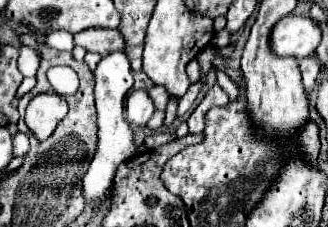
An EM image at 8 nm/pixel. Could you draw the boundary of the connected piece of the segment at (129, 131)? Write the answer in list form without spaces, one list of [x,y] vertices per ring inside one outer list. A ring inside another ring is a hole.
[[[113,52],[109,56],[101,58],[101,62],[97,64],[97,70],[95,70],[95,104],[97,104],[97,114],[99,114],[97,116],[97,148],[89,162],[89,170],[83,176],[85,204],[93,204],[99,198],[103,198],[105,192],[113,184],[117,166],[139,152],[135,138],[133,138],[133,128],[129,126],[129,122],[123,116],[123,100],[125,100],[127,92],[131,90],[131,86],[133,86],[133,72],[131,72],[127,56],[123,52]]]

